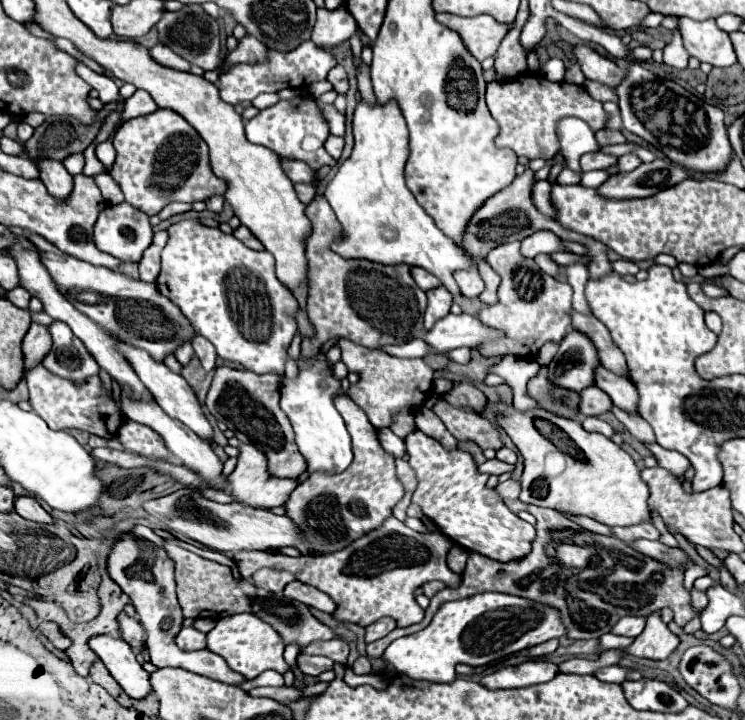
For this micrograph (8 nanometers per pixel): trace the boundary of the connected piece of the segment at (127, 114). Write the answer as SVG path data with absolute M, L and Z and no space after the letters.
M138 89L130 99L124 101L124 111L122 111L122 119L120 119L120 123L122 123L124 119L132 119L132 117L140 117L140 115L148 115L148 113L152 113L152 111L156 111L156 109L158 109L158 107L156 107L156 103L152 101L152 97L150 97L146 91Z

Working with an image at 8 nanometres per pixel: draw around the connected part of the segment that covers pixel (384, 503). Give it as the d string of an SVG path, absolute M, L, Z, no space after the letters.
M338 393L334 405L350 431L354 461L340 475L312 473L292 491L286 501L286 515L292 517L300 529L304 529L304 537L306 543L310 543L310 549L322 553L344 549L354 539L380 527L392 515L394 505L404 497L404 487L396 477L394 457L382 449L378 431L372 429L366 413L346 393Z

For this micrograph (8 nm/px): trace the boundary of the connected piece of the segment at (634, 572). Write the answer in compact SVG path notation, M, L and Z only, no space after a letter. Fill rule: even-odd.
M512 478L499 483L495 490L513 513L530 511L538 519L532 551L526 557L508 563L500 563L480 553L469 552L462 573L462 585L458 589L438 591L430 599L426 617L420 623L410 627L398 627L396 631L390 631L386 637L392 637L394 641L402 637L402 633L416 633L430 623L430 619L434 617L434 613L440 609L442 603L486 591L518 595L558 609L562 615L562 623L566 627L566 637L570 639L602 637L612 629L612 625L616 625L620 617L624 615L648 617L648 613L660 611L662 607L670 607L674 611L674 621L680 627L684 627L696 615L696 611L692 611L692 605L688 605L688 593L684 591L682 585L684 569L668 569L666 565L660 565L658 561L652 561L650 557L636 553L632 547L616 539L614 535L606 537L592 531L584 531L582 527L562 517L554 509L540 509L534 505L524 504L519 499L520 482ZM568 541L586 541L586 545L574 545ZM610 569L612 569L612 585L608 581Z

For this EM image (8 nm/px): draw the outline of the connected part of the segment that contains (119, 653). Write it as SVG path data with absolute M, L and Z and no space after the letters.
M100 635L90 639L92 651L102 659L110 675L118 681L118 685L132 697L144 699L152 693L150 673L136 661L130 645L122 637Z

